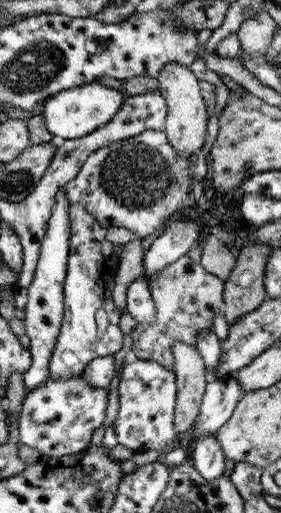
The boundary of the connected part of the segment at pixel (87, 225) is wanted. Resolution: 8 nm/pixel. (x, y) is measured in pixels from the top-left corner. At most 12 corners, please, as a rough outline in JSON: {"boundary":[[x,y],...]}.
{"boundary":[[69,208],[65,315],[49,377],[122,349],[114,245]]}

